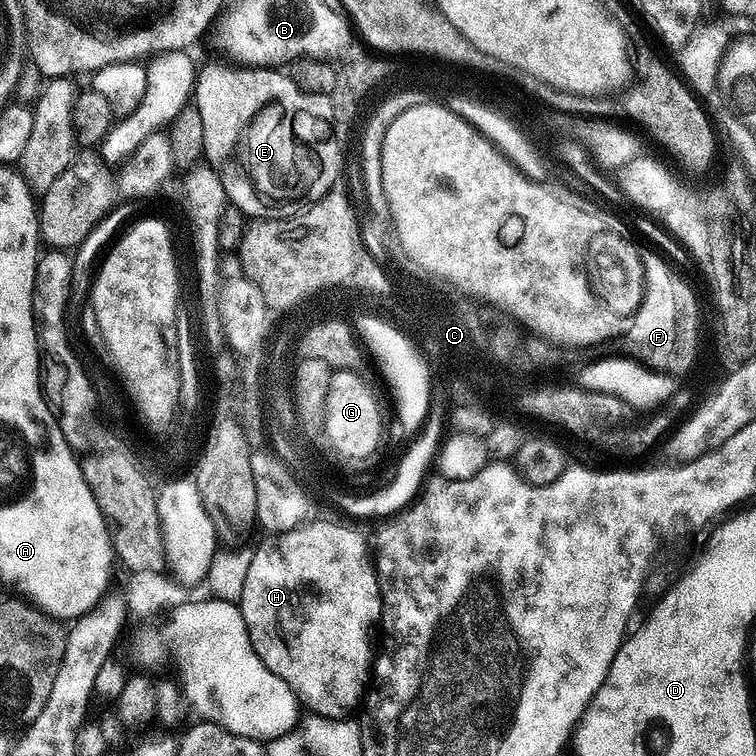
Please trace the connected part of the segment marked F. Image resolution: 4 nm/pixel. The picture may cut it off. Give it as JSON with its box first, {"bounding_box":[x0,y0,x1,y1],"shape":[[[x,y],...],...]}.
{"bounding_box":[622,249,700,376],"shape":[[[650,249],[644,254],[641,263],[645,265],[646,270],[654,272],[654,274],[645,272],[644,298],[656,306],[637,311],[635,321],[628,326],[622,337],[625,353],[656,371],[680,376],[693,366],[697,356],[700,355],[700,349],[694,343],[698,337],[692,325],[694,319],[692,298],[688,292],[682,290],[682,284],[673,275],[671,263],[664,261],[657,251]]]}

